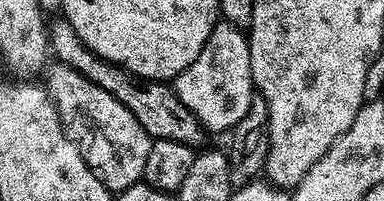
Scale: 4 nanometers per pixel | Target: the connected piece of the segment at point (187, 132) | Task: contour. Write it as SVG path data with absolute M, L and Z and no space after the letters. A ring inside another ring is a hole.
M61 16L55 18L55 22L51 21L48 26L48 50L57 61L68 68L76 68L80 76L88 76L92 84L97 84L100 88L104 88L104 92L116 96L116 100L120 100L120 104L124 104L124 108L128 108L128 112L132 112L132 116L140 120L144 132L148 132L151 139L176 140L180 144L188 144L195 148L203 145L201 142L208 138L208 131L202 127L200 120L196 120L192 112L188 112L188 108L184 108L184 104L180 104L173 88L165 82L151 82L148 78L135 78L121 66L96 56L96 52L92 52L92 48L88 48L88 44L84 44L84 40L76 36L72 24L68 24Z

